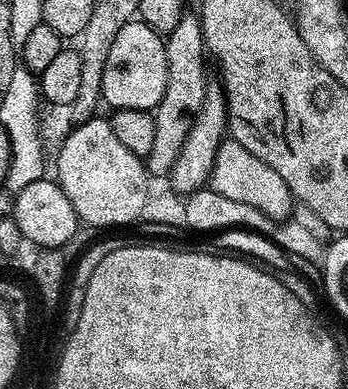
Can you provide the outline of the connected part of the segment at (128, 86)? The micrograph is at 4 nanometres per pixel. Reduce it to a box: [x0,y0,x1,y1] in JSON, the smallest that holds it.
[102,20,168,111]

